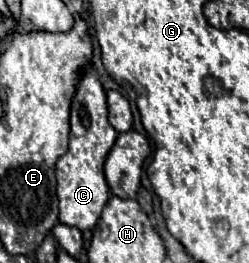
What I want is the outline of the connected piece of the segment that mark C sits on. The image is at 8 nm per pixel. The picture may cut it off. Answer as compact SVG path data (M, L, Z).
M88 70L80 78L80 86L72 100L70 110L70 148L56 162L56 180L58 180L58 204L60 204L60 222L74 226L78 230L92 230L102 214L104 204L110 198L110 186L104 176L104 160L114 146L118 132L108 122L106 92L100 80Z

